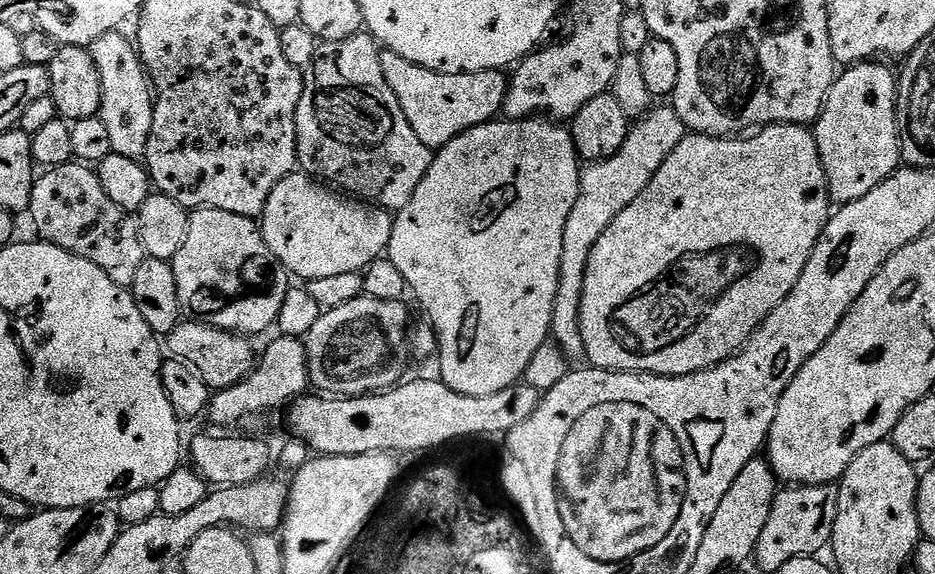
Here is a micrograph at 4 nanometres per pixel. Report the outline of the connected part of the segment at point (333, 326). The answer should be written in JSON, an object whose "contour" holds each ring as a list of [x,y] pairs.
{"contour":[[[362,295],[354,302],[346,302],[346,306],[321,311],[318,322],[314,322],[314,330],[303,337],[311,387],[336,398],[347,398],[379,394],[401,383],[405,379],[402,368],[407,366],[410,357],[410,324],[408,328],[406,305],[398,300],[382,302]]]}

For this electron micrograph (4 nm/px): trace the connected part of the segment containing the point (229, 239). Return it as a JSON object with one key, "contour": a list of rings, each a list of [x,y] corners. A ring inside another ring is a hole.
{"contour":[[[197,208],[189,215],[188,229],[186,230],[186,242],[178,250],[178,254],[170,262],[174,270],[174,282],[178,282],[178,302],[180,311],[189,321],[198,324],[207,324],[209,328],[220,328],[224,332],[235,332],[238,336],[253,338],[259,332],[264,332],[268,327],[275,325],[280,318],[282,302],[286,302],[286,294],[290,287],[290,276],[286,269],[276,260],[276,255],[266,246],[261,225],[251,216],[242,214],[230,214],[230,210],[218,210],[217,208]]]}

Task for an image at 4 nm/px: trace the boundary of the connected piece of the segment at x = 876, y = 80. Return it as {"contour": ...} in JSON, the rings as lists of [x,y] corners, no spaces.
{"contour":[[[861,62],[845,67],[833,82],[814,125],[828,194],[840,206],[866,198],[874,186],[890,178],[902,164],[896,121],[898,76],[884,64],[887,63]]]}

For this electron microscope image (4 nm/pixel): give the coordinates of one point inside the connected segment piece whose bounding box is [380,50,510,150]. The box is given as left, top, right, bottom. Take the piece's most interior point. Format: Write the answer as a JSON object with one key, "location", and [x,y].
{"location":[440,107]}

